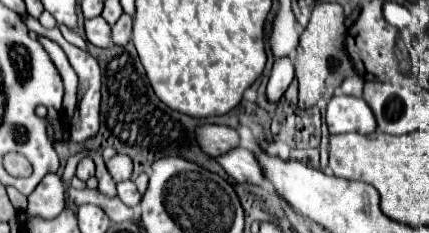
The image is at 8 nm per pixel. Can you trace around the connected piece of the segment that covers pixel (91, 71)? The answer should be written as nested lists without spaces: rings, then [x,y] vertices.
[[[33,22],[33,26],[35,26],[33,30],[35,30],[39,36],[49,38],[49,40],[57,42],[57,44],[63,48],[63,52],[69,56],[69,64],[73,66],[73,70],[75,70],[77,76],[79,76],[79,88],[77,88],[77,100],[79,100],[79,102],[77,102],[77,116],[73,116],[73,124],[69,124],[69,134],[71,134],[71,140],[83,142],[83,140],[95,136],[97,130],[99,130],[99,104],[101,104],[101,70],[99,70],[99,64],[97,64],[97,60],[95,60],[89,52],[85,52],[85,50],[81,50],[81,48],[69,44],[69,42],[63,38],[63,34],[61,34],[61,30],[59,30],[57,26],[51,28],[51,30],[43,28],[39,22]]]

